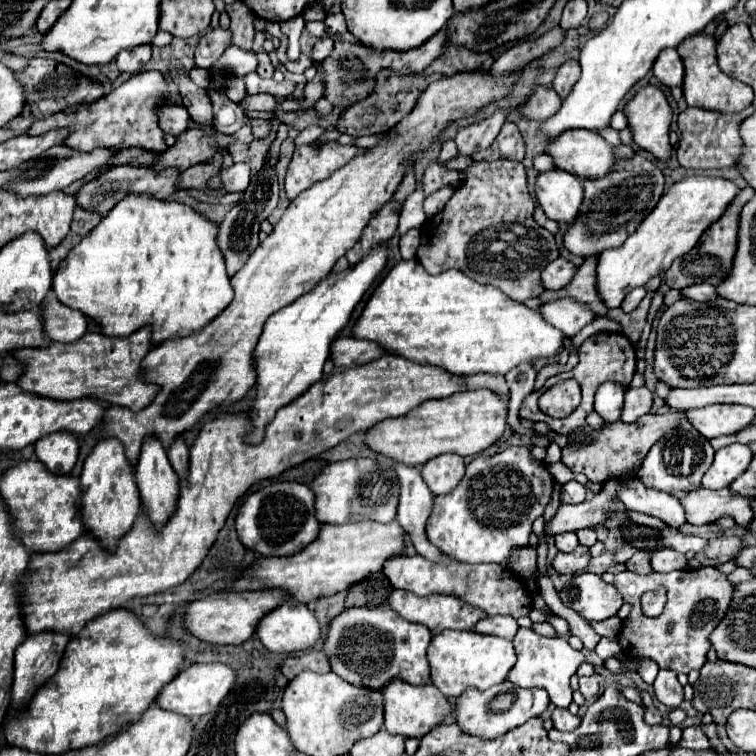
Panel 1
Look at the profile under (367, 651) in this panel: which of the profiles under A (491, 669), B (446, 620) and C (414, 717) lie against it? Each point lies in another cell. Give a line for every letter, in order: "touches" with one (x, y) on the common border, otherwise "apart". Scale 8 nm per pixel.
A: touches (427, 659)
B: touches (410, 621)
C: touches (405, 681)

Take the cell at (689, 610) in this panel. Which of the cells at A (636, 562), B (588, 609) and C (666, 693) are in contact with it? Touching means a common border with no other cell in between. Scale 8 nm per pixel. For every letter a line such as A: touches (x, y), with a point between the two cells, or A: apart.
A: touches (638, 573)
B: touches (618, 592)
C: touches (670, 670)

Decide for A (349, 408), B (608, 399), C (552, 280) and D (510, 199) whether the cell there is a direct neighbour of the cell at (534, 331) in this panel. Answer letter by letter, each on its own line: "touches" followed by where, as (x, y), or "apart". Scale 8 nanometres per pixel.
A: touches (426, 363)
B: apart
C: apart
D: touches (469, 277)

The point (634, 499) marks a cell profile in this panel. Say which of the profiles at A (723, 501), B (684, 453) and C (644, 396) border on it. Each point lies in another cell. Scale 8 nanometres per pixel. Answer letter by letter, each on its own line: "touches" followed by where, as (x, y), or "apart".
A: touches (684, 509)
B: touches (650, 487)
C: apart

